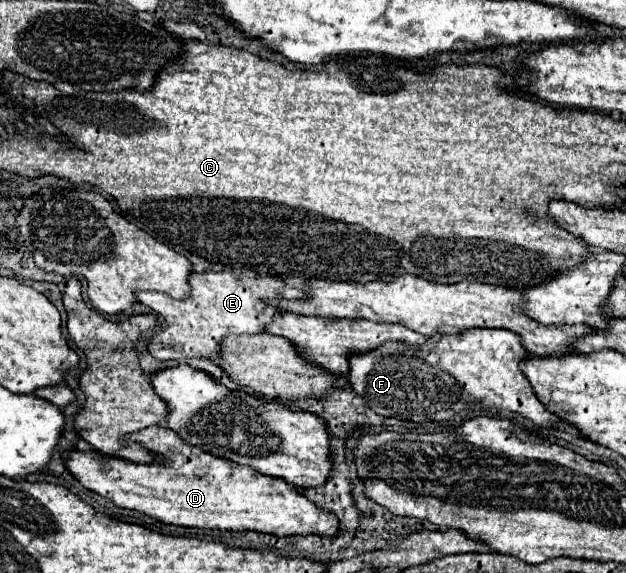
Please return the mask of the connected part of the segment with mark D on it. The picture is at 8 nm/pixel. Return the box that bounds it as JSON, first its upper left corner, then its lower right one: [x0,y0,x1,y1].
[64,426,340,538]

